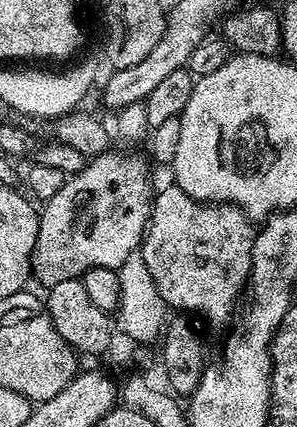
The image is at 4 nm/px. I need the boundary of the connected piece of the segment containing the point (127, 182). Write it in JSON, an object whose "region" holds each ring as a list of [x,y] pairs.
{"region":[[[108,151],[93,157],[86,162],[85,167],[77,174],[72,174],[65,182],[65,186],[59,191],[59,195],[52,197],[47,203],[49,213],[42,212],[39,217],[39,228],[37,230],[37,246],[33,249],[33,267],[32,276],[42,281],[45,287],[54,285],[55,283],[63,283],[63,279],[71,279],[77,277],[77,265],[73,261],[86,261],[88,268],[111,268],[119,270],[121,265],[127,263],[130,256],[138,252],[141,238],[144,234],[145,227],[149,223],[149,210],[151,208],[151,189],[149,193],[149,169],[137,157],[132,157],[129,153],[114,153]]]}

